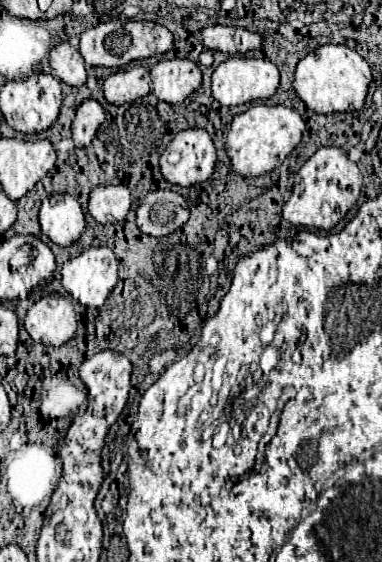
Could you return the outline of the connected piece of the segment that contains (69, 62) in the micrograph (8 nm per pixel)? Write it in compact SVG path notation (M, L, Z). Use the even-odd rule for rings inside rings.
M60 43L50 51L52 75L70 87L82 87L86 83L86 69L82 55L70 43Z

